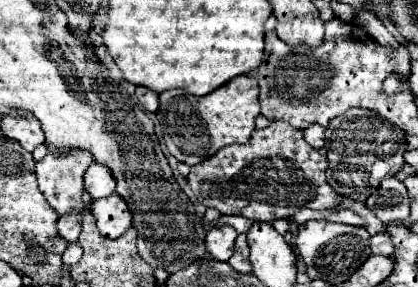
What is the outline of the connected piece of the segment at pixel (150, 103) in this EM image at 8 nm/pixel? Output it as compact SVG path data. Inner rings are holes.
M136 87L136 97L144 105L146 111L156 111L158 109L158 93L154 93L150 89L144 89L144 87Z

